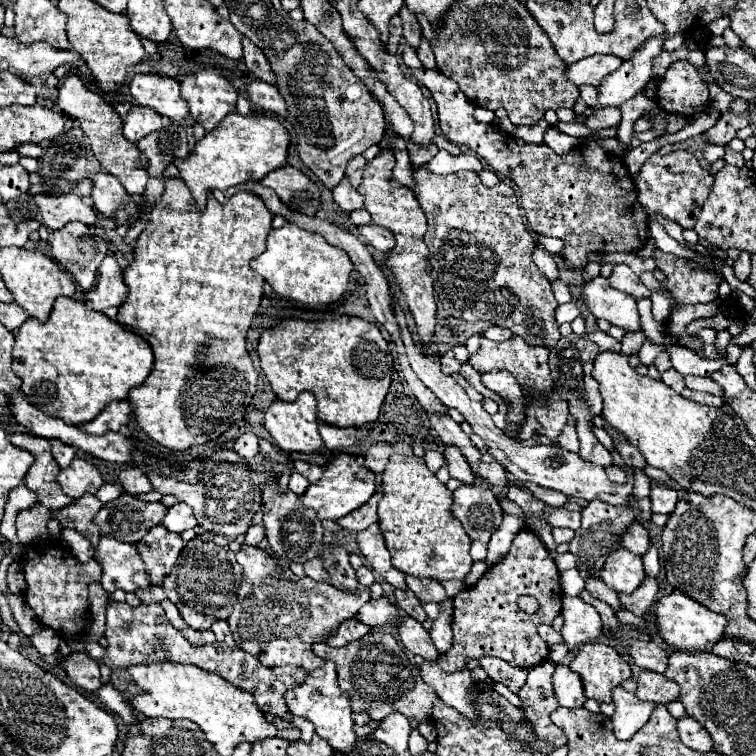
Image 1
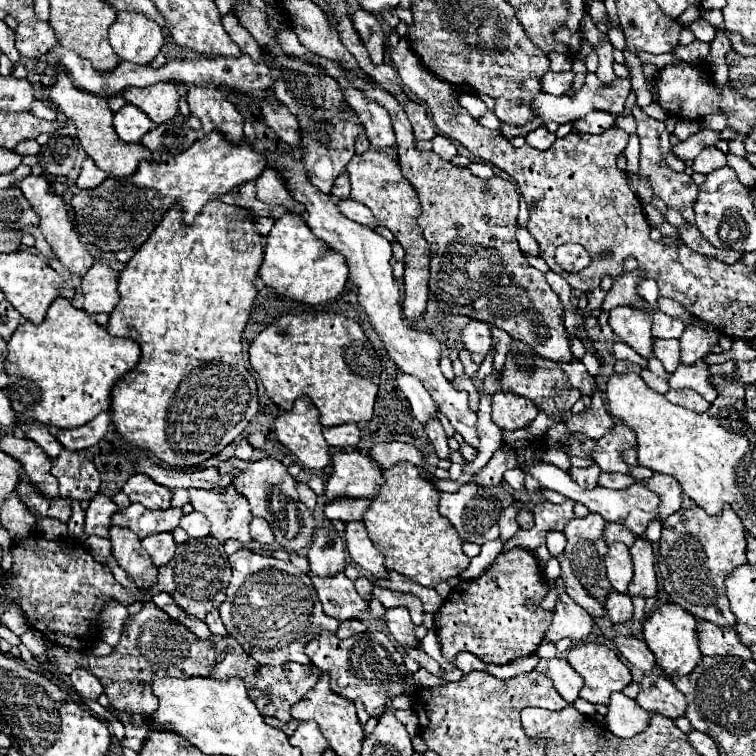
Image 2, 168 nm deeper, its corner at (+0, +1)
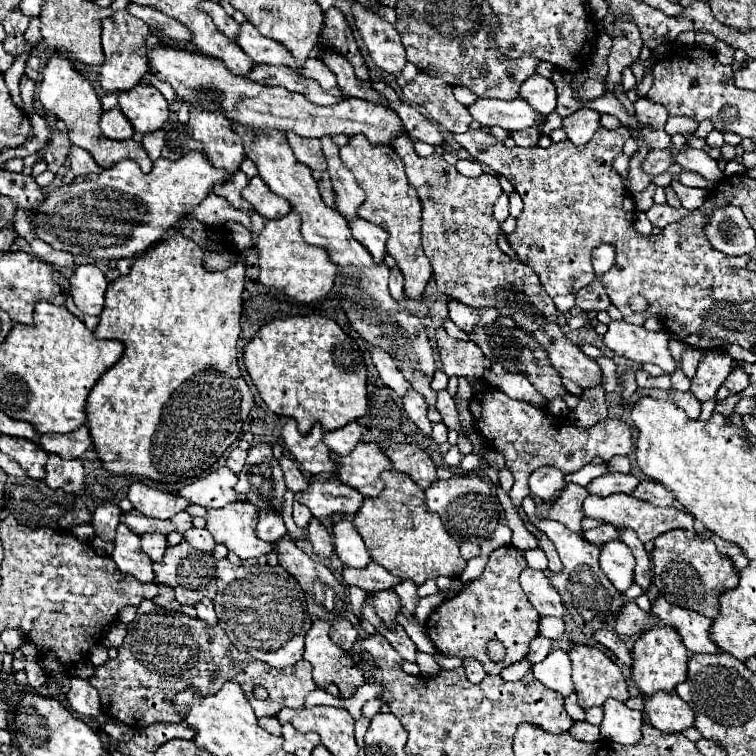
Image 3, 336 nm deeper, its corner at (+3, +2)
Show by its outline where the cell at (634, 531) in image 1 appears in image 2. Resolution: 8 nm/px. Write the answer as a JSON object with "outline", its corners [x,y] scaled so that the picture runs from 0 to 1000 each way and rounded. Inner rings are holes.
{"outline":[[[802,692],[799,700],[799,716],[807,721],[812,716],[825,718],[828,724],[836,724],[836,718],[841,716],[841,708],[836,708],[836,702],[831,702],[831,697],[825,697],[823,692]]]}

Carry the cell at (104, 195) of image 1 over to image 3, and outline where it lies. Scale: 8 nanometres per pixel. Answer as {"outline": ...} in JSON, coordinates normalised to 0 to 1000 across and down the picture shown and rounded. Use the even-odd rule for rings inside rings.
{"outline":[[[94,193],[91,198],[91,214],[94,214],[94,225],[99,233],[112,233],[112,230],[123,230],[131,228],[128,214],[120,209],[120,204],[110,196]]]}

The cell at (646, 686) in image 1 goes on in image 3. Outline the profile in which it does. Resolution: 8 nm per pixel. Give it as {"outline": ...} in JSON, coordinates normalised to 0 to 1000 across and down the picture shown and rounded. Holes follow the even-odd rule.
{"outline":[[[869,915],[861,923],[851,923],[851,929],[858,958],[864,958],[877,971],[903,968],[919,958],[917,939],[893,915]]]}

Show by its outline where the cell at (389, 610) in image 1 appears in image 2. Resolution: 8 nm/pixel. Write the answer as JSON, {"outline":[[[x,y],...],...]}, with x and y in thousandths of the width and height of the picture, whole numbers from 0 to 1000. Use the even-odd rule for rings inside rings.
{"outline":[[[413,758],[407,761],[418,776],[421,792],[426,795],[431,813],[452,823],[458,819],[474,819],[476,813],[487,811],[487,798],[471,784],[468,771],[455,758],[434,766],[423,766]]]}

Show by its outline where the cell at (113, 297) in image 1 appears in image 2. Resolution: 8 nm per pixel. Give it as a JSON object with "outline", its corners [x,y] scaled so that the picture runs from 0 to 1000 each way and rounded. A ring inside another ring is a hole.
{"outline":[[[124,348],[108,366],[108,388],[114,414],[146,414],[159,398],[156,361],[140,348]]]}

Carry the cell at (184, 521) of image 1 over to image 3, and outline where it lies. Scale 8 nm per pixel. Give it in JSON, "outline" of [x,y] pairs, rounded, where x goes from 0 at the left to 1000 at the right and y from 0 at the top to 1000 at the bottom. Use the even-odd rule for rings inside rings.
{"outline":[[[271,698],[247,701],[245,717],[250,717],[250,722],[255,722],[261,730],[271,730],[271,733],[279,733],[284,725],[284,714],[279,712],[276,701],[271,701]]]}

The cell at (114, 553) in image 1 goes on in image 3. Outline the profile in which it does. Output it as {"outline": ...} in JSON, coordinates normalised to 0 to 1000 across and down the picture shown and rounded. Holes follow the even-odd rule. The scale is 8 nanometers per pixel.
{"outline":[[[165,693],[155,696],[152,728],[147,738],[152,741],[155,754],[160,754],[163,759],[173,759],[184,770],[205,770],[200,738],[189,730],[184,709],[176,706]]]}

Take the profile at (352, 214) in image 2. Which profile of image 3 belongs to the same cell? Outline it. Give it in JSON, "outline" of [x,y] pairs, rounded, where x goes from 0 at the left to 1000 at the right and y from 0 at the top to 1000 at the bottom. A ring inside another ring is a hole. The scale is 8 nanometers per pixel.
{"outline":[[[480,288],[464,291],[462,294],[464,310],[467,315],[472,315],[472,320],[478,320],[488,336],[493,336],[496,347],[507,347],[512,331],[509,331],[509,320],[512,320],[512,307],[504,299],[496,299]]]}

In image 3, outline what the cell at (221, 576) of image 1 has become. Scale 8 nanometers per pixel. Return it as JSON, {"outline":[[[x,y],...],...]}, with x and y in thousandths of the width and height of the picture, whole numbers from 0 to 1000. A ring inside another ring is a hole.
{"outline":[[[245,714],[234,722],[224,722],[218,728],[216,743],[205,743],[202,746],[205,754],[205,767],[208,770],[218,770],[231,780],[234,796],[237,799],[247,799],[247,802],[258,802],[266,791],[284,791],[287,786],[287,772],[284,772],[284,738],[279,733],[269,733],[255,728]]]}

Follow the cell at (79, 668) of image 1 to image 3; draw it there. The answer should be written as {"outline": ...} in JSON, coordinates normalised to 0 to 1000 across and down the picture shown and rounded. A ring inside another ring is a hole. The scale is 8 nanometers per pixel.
{"outline":[[[94,897],[94,913],[89,915],[89,926],[94,939],[107,947],[128,950],[136,944],[128,913],[110,897]]]}

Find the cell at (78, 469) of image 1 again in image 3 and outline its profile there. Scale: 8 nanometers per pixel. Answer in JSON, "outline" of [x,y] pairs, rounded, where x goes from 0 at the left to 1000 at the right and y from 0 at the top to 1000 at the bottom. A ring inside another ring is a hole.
{"outline":[[[65,601],[60,616],[60,640],[65,646],[81,646],[86,651],[107,651],[112,643],[112,622],[107,608],[83,608],[73,601]]]}

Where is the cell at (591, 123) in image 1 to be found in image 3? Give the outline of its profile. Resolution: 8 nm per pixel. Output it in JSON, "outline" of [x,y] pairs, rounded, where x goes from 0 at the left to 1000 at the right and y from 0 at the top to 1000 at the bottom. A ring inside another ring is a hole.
{"outline":[[[769,143],[761,151],[745,156],[745,175],[761,193],[776,190],[792,169],[792,151],[782,143]]]}

